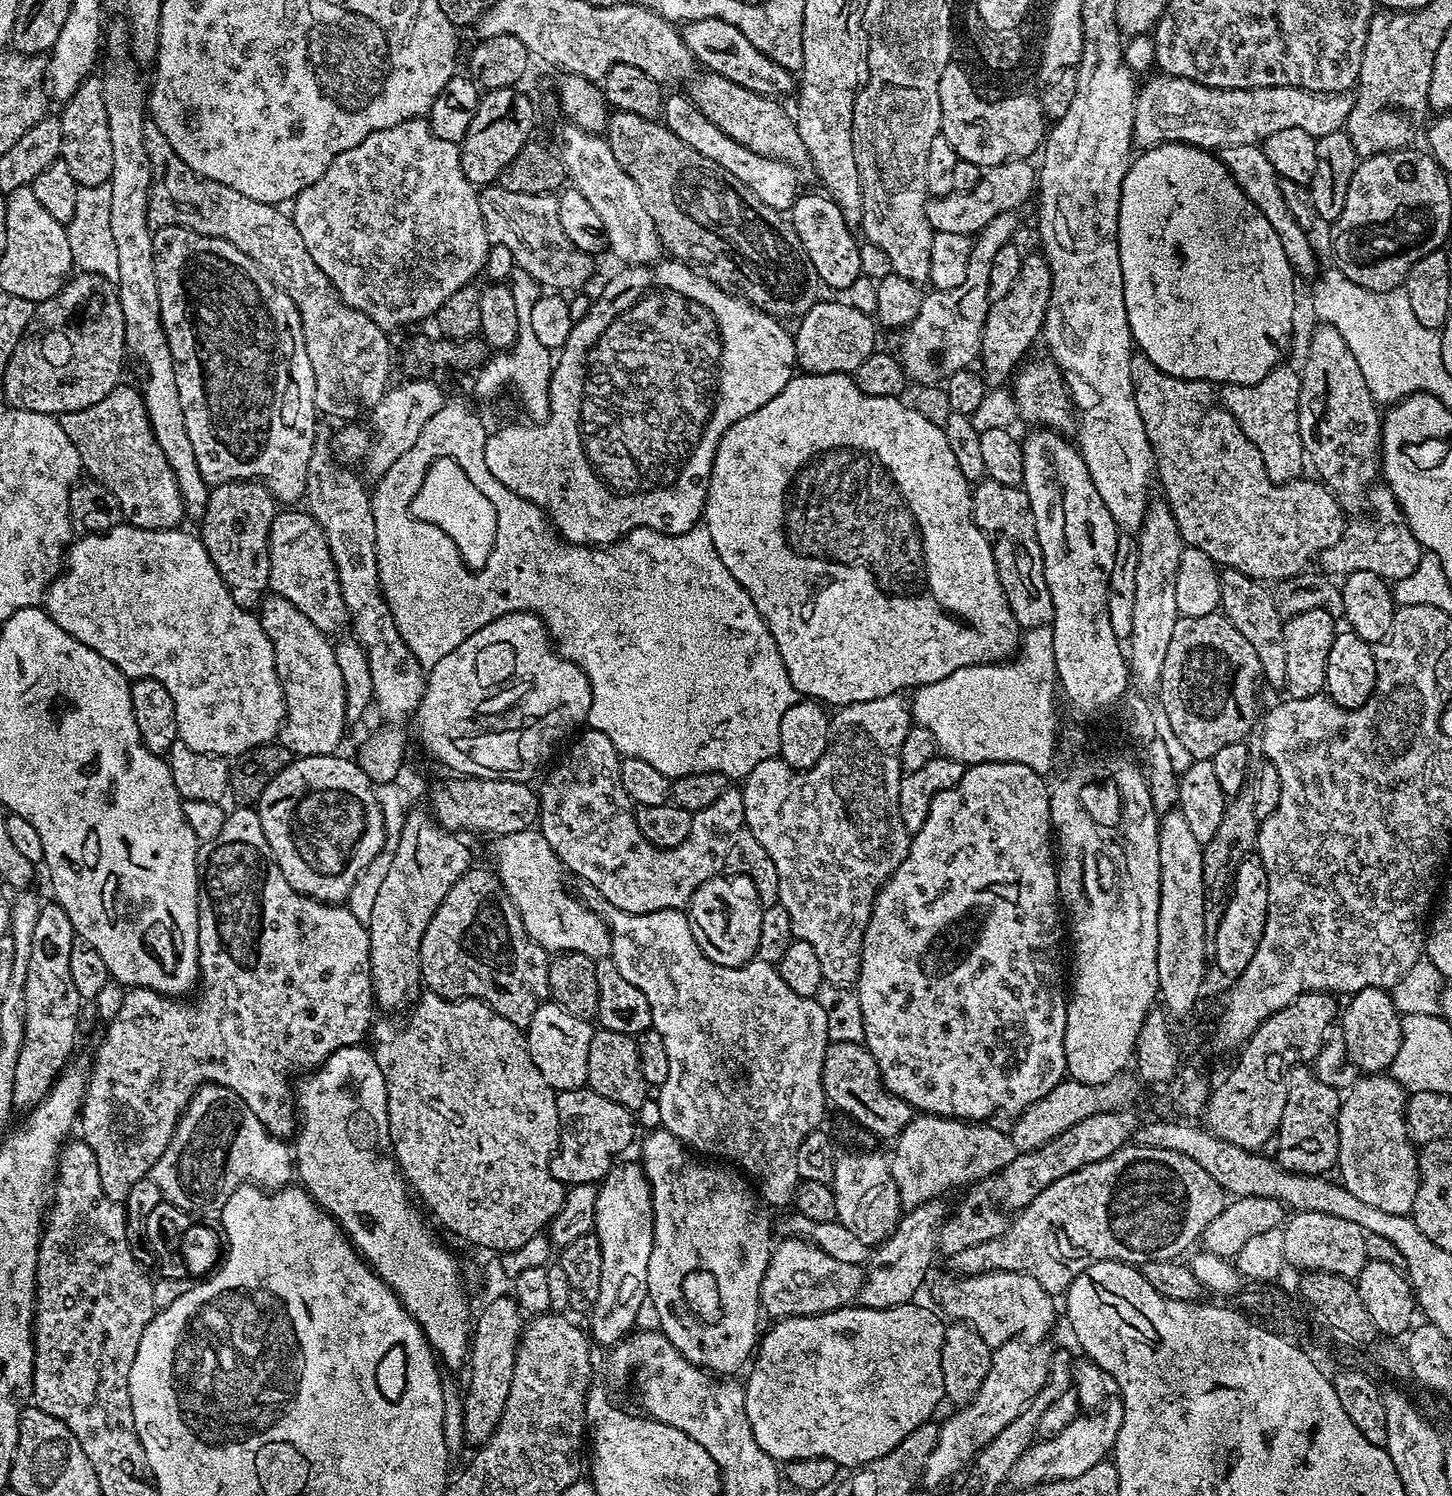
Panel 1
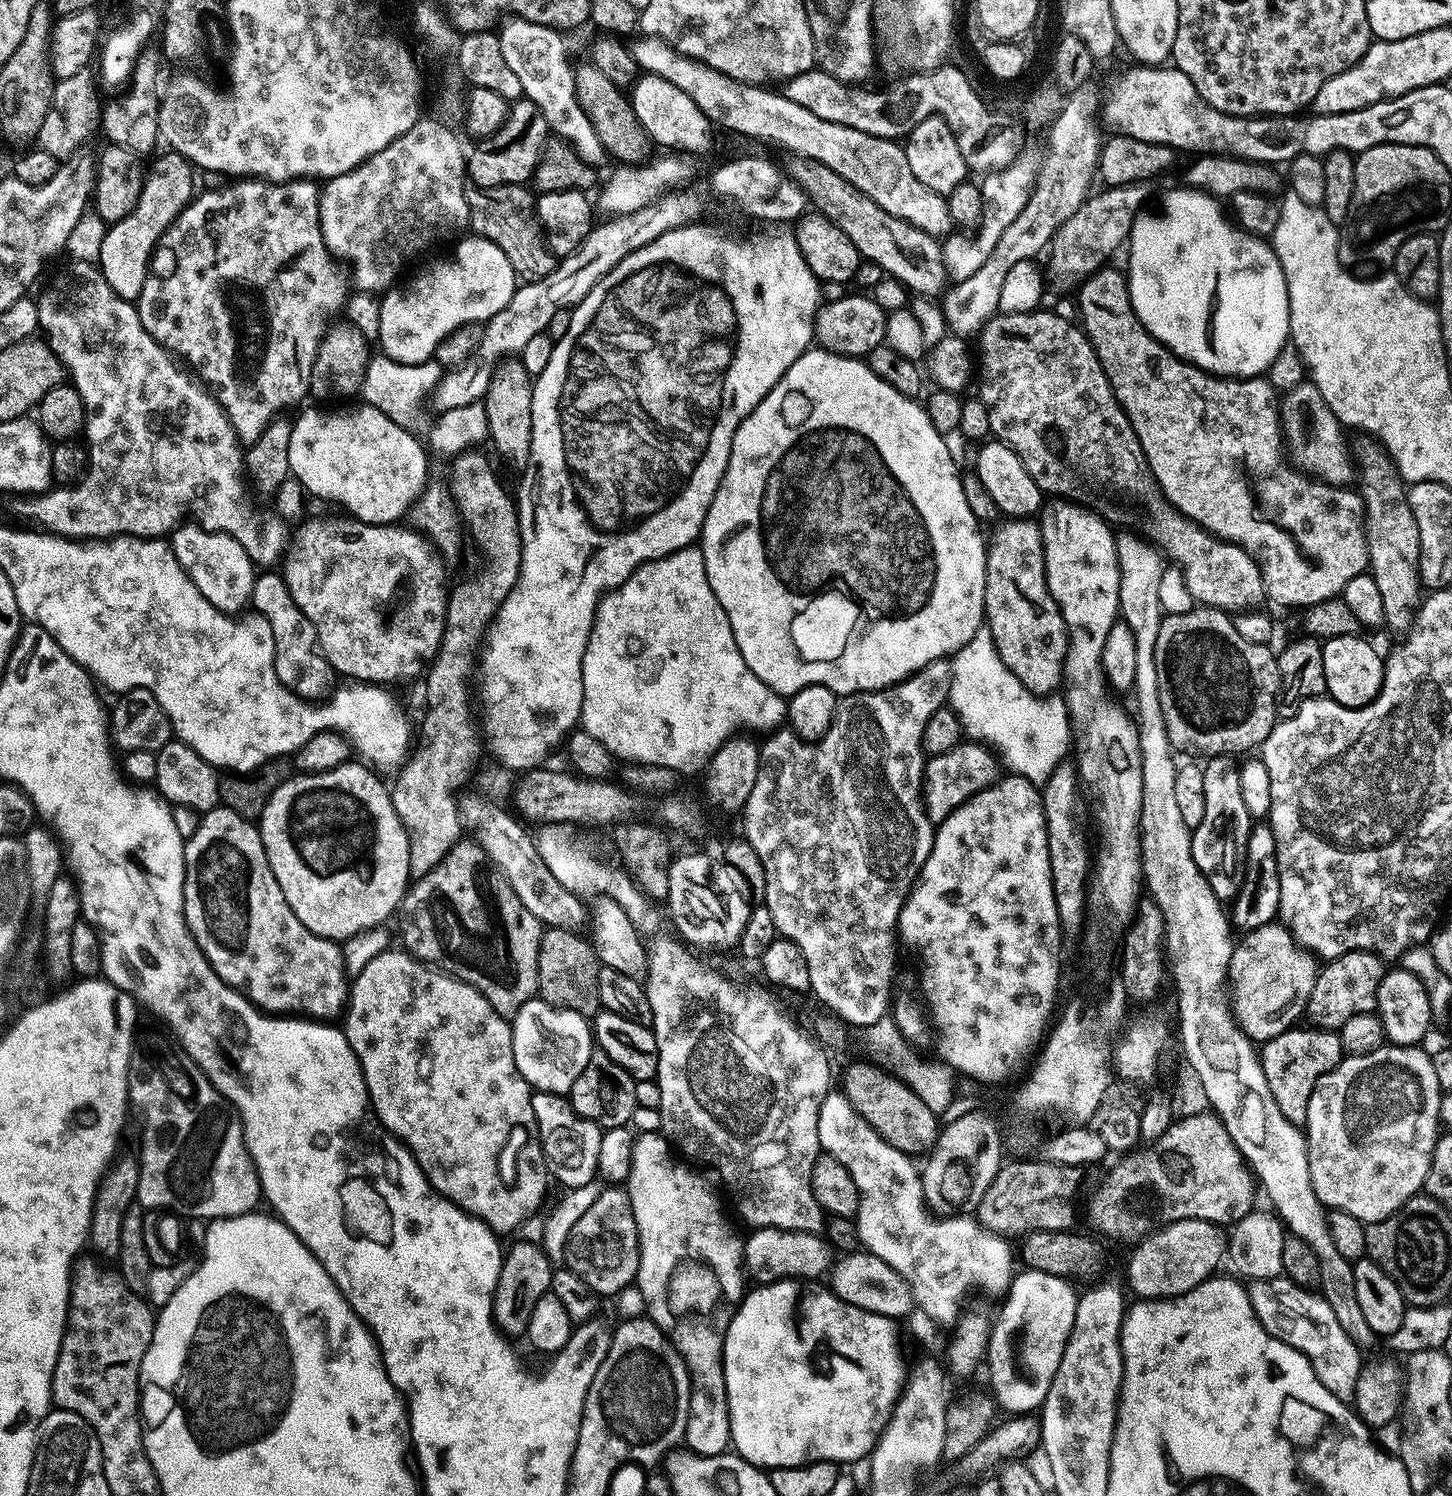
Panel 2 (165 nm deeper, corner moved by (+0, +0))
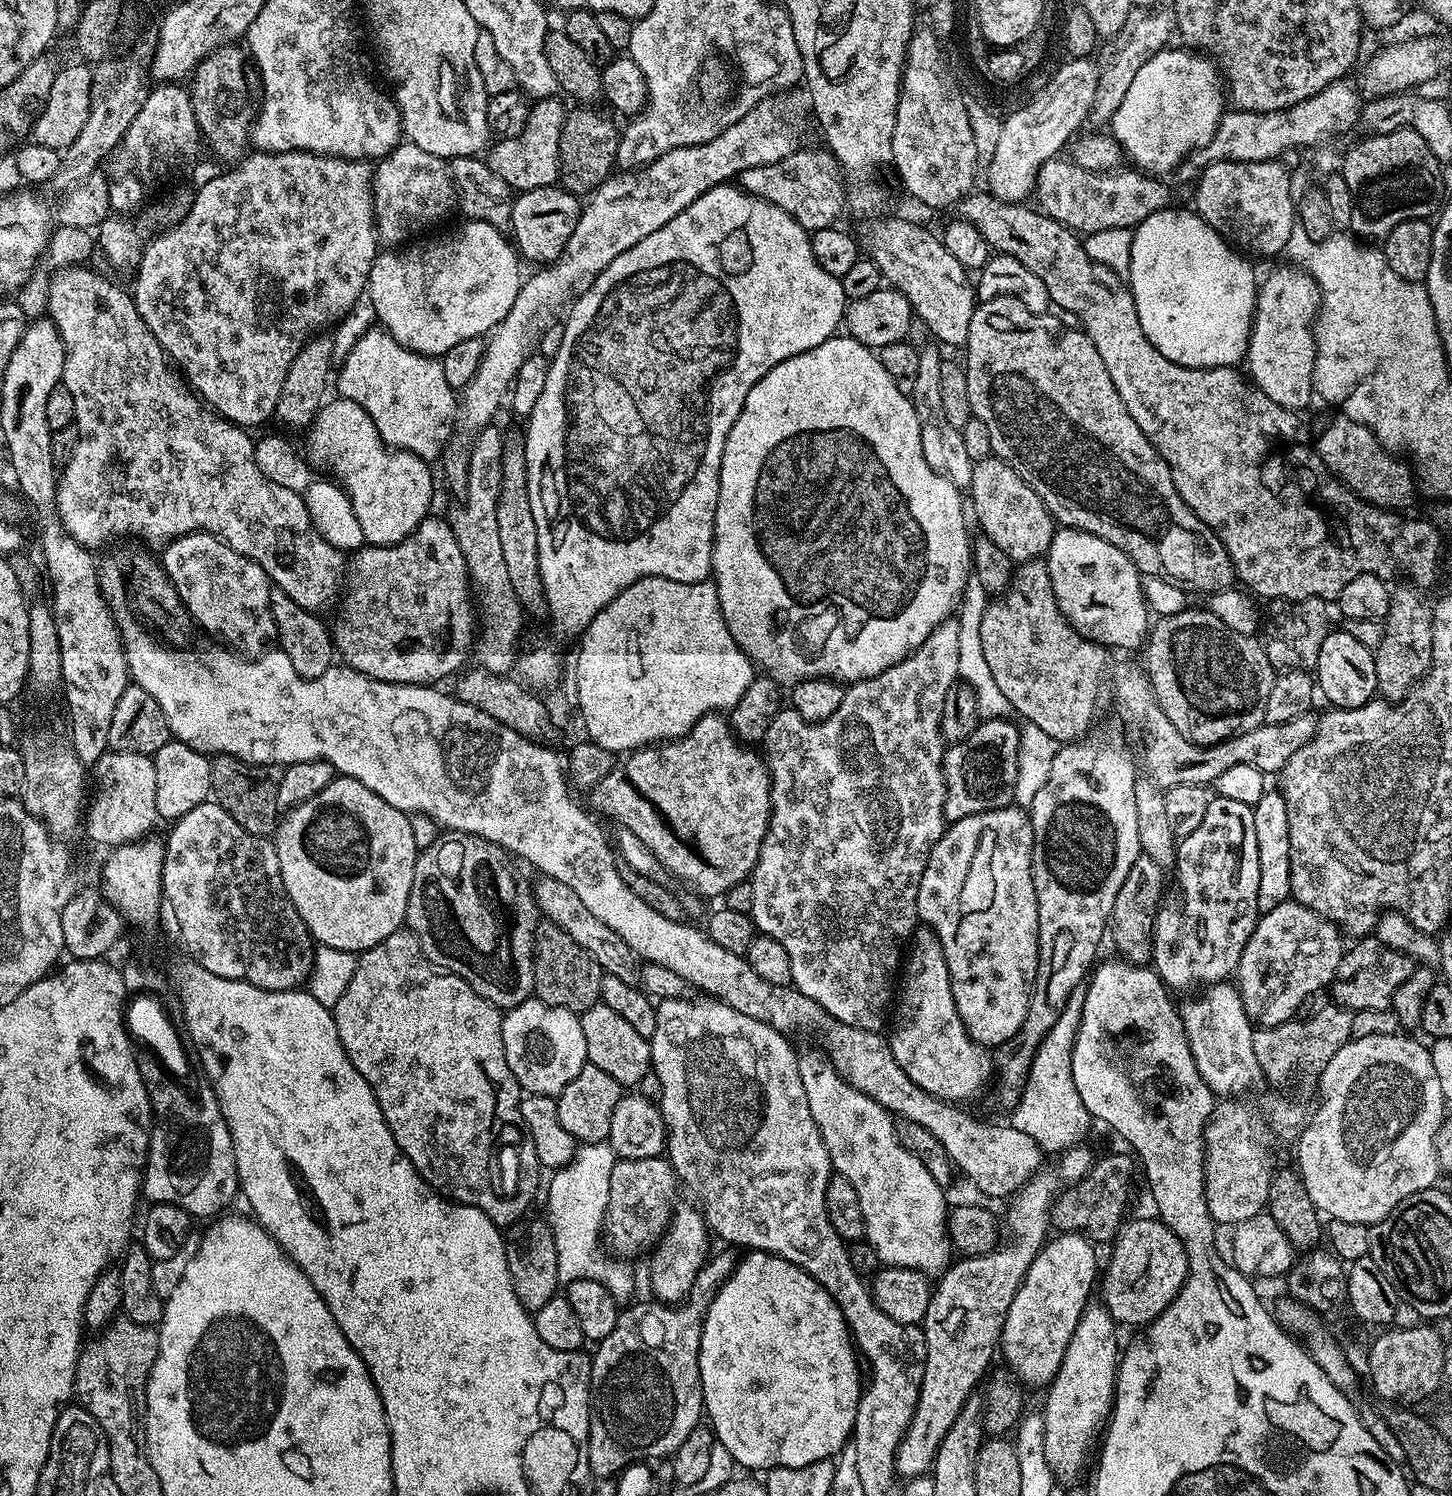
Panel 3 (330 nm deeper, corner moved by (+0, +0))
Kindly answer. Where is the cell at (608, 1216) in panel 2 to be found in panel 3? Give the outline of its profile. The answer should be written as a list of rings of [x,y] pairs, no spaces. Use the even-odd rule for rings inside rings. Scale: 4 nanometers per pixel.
[[[655,1156],[654,1158],[630,1158],[629,1160],[617,1159],[614,1170],[610,1170],[610,1202],[606,1206],[606,1214],[604,1215],[604,1231],[602,1233],[603,1243],[606,1245],[607,1251],[611,1255],[617,1258],[633,1258],[639,1254],[643,1248],[651,1249],[653,1245],[659,1241],[660,1237],[664,1235],[669,1220],[672,1218],[674,1211],[674,1203],[672,1199],[676,1196],[676,1184],[678,1188],[678,1177],[674,1169],[672,1169],[672,1163],[664,1156]]]

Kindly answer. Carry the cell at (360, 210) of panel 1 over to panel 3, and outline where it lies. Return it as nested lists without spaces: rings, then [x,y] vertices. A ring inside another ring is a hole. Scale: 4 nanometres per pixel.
[[[401,142],[375,165],[372,209],[376,213],[376,235],[388,243],[385,245],[400,246],[411,241],[415,232],[446,219],[457,200],[446,161],[441,156],[426,154],[426,150],[418,150],[418,146]]]

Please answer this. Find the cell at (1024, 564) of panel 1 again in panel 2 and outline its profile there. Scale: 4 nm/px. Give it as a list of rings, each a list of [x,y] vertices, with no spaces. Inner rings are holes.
[[[1008,518],[1005,524],[997,523],[995,525],[996,533],[989,535],[986,540],[988,553],[986,554],[986,590],[984,591],[984,619],[986,626],[992,631],[992,641],[998,650],[998,654],[1002,658],[1002,662],[1012,671],[1014,678],[1018,678],[1022,682],[1022,686],[1026,686],[1031,692],[1037,694],[1052,694],[1061,687],[1062,671],[1064,669],[1064,655],[1068,649],[1068,627],[1064,624],[1064,619],[1060,613],[1060,607],[1054,602],[1054,598],[1048,589],[1046,582],[1046,574],[1044,573],[1044,547],[1042,546],[1042,538],[1040,537],[1040,526],[1035,519],[1032,518]]]

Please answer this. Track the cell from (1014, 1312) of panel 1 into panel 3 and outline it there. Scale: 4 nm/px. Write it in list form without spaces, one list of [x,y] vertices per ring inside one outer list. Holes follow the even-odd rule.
[[[801,1051],[797,1055],[798,1074],[802,1074],[806,1102],[822,1134],[835,1175],[846,1178],[858,1190],[868,1243],[874,1246],[881,1265],[913,1268],[929,1278],[939,1277],[954,1260],[946,1227],[945,1189],[900,1144],[892,1113],[844,1080],[832,1065],[829,1053],[819,1051]]]

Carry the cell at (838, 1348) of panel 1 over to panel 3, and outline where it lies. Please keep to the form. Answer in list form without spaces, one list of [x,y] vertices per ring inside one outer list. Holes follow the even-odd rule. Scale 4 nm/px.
[[[752,1250],[745,1256],[731,1278],[717,1287],[700,1329],[698,1370],[707,1423],[729,1457],[744,1468],[767,1470],[832,1460],[849,1443],[862,1395],[862,1364],[846,1318],[829,1292],[803,1268],[771,1252]]]

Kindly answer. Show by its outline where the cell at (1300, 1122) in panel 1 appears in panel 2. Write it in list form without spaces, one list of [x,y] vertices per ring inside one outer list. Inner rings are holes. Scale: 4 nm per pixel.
[[[1292,1026],[1287,1032],[1264,1042],[1258,1055],[1262,1070],[1266,1074],[1266,1082],[1270,1086],[1270,1094],[1274,1094],[1274,1102],[1278,1102],[1278,1110],[1286,1114],[1291,1124],[1304,1126],[1308,1122],[1310,1094],[1314,1094],[1318,1078],[1340,1064],[1342,1049],[1339,1035],[1335,1031],[1298,1027]]]

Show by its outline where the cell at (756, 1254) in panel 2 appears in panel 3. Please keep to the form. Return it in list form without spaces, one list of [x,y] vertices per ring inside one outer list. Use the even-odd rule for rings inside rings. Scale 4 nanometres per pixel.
[[[724,1251],[728,1252],[720,1252],[717,1256],[715,1253],[705,1263],[696,1275],[692,1291],[679,1306],[669,1306],[663,1302],[629,1303],[621,1311],[610,1335],[595,1345],[596,1353],[591,1353],[590,1356],[592,1390],[588,1398],[590,1406],[588,1461],[593,1477],[615,1477],[629,1464],[655,1462],[661,1458],[671,1457],[678,1450],[678,1446],[686,1442],[686,1434],[690,1434],[701,1423],[704,1395],[700,1389],[698,1370],[700,1329],[704,1313],[707,1312],[717,1287],[731,1278],[738,1263],[738,1256],[732,1253],[735,1251]]]

